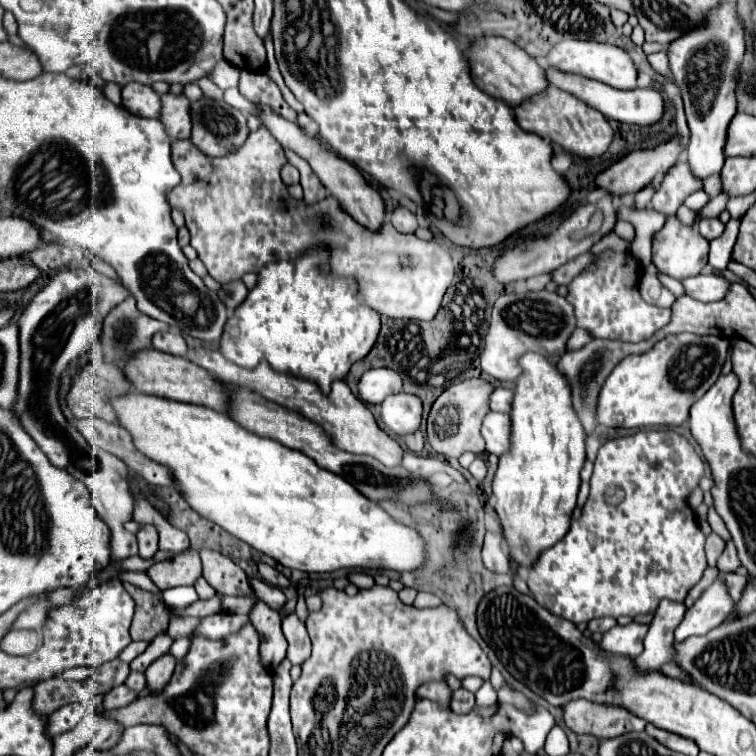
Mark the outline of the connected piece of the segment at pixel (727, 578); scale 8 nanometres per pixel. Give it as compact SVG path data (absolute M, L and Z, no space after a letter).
M732 572L732 574L724 574L724 582L726 582L728 594L732 596L732 600L738 602L740 594L742 594L742 588L748 584L748 576L740 576L740 574Z

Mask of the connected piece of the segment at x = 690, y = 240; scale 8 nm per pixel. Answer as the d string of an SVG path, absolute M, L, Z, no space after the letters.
M668 218L664 228L654 234L652 262L662 274L676 280L704 272L708 264L708 240L698 236L696 226L684 226Z

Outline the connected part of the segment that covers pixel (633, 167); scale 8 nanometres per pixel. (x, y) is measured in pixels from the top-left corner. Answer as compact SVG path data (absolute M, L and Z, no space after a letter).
M676 140L654 150L630 152L626 158L604 170L596 178L596 186L618 198L624 194L636 194L638 190L646 188L658 172L668 172L676 164L680 154L682 148Z

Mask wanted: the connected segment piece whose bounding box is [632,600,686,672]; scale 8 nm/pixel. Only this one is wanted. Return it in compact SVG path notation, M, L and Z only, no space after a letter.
M662 600L654 620L650 622L648 634L644 638L644 652L632 662L640 672L660 672L664 664L674 662L674 628L682 622L686 612L684 604L674 604L672 600Z

